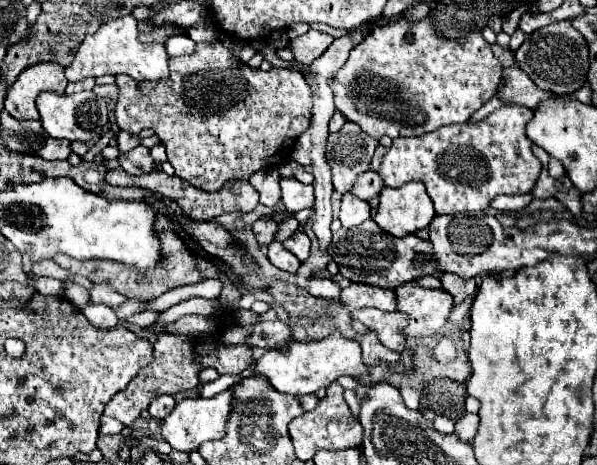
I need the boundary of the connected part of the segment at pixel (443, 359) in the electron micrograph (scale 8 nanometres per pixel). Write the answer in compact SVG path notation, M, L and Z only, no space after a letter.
M443 337L441 341L439 341L439 345L435 347L435 359L439 361L439 363L451 363L451 361L455 361L455 357L457 357L457 347L455 347L455 343L449 339L449 337Z

